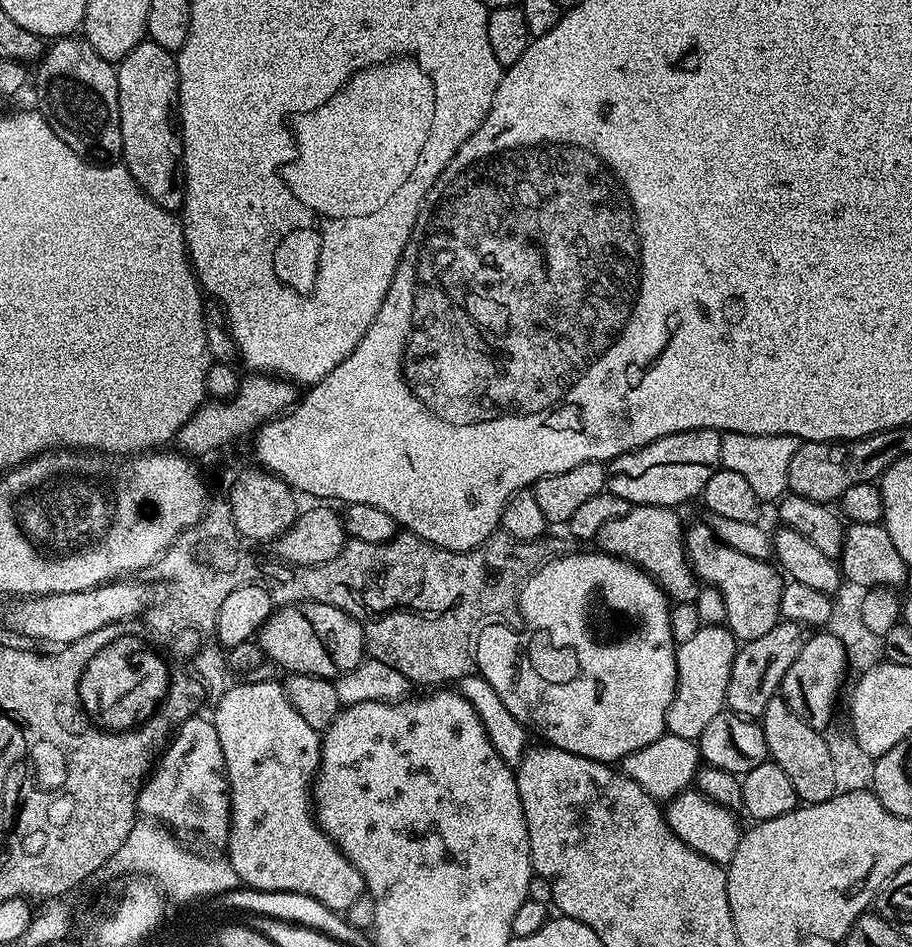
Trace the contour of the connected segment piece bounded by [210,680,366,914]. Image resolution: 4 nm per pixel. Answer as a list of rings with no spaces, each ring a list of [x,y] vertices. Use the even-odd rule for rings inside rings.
[[[256,680],[253,684],[233,683],[215,704],[216,713],[211,713],[210,719],[218,730],[218,742],[222,742],[224,772],[228,776],[228,797],[232,807],[226,860],[239,883],[255,888],[257,892],[297,892],[314,898],[330,911],[344,914],[366,889],[358,870],[316,823],[312,786],[320,770],[321,733],[316,732],[314,726],[309,726],[298,710],[294,710],[280,682]]]

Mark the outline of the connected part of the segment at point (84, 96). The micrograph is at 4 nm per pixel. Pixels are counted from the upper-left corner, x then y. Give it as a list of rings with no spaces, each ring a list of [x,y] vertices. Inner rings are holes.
[[[75,35],[56,38],[47,45],[34,68],[34,88],[40,99],[38,111],[49,126],[78,154],[89,162],[107,164],[116,162],[122,156],[122,126],[120,125],[120,107],[118,106],[118,78],[113,61],[102,58],[88,45],[88,41]]]

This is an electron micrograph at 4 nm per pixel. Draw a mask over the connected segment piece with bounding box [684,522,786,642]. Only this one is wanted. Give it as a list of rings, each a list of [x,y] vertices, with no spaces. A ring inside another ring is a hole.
[[[706,522],[685,531],[684,547],[693,572],[705,585],[717,588],[726,601],[726,627],[737,641],[762,638],[762,634],[774,630],[774,626],[780,623],[780,599],[786,580],[768,560],[750,558],[727,548],[712,535]]]

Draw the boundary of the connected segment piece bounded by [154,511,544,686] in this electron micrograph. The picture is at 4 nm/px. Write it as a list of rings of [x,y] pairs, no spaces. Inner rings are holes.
[[[207,511],[198,523],[190,526],[176,540],[180,548],[176,551],[170,549],[165,551],[154,568],[157,578],[164,580],[166,586],[172,590],[172,604],[156,612],[156,634],[167,632],[176,634],[181,629],[188,630],[188,620],[196,620],[196,616],[204,620],[204,616],[208,616],[208,604],[216,608],[216,600],[220,600],[220,592],[224,592],[224,588],[237,588],[239,584],[251,582],[261,584],[276,606],[320,602],[350,614],[350,618],[354,618],[362,626],[366,652],[371,659],[386,662],[386,666],[394,666],[394,670],[398,670],[398,674],[405,676],[413,685],[436,684],[432,686],[447,685],[444,684],[447,680],[459,682],[465,676],[473,675],[477,671],[476,636],[481,630],[495,627],[508,630],[521,623],[518,597],[522,581],[541,563],[540,555],[544,552],[543,543],[521,542],[503,530],[493,532],[490,538],[486,538],[486,542],[471,548],[469,552],[451,552],[426,542],[410,531],[400,530],[393,540],[381,544],[349,539],[338,554],[338,558],[322,566],[286,564],[275,558],[267,558],[268,560],[259,564],[246,549],[240,548],[241,541],[238,539],[236,528],[228,528],[228,520],[216,520],[216,512]],[[199,561],[207,561],[205,572],[200,572],[193,566],[194,562]],[[354,570],[378,572],[378,588],[382,590],[382,592],[378,590],[378,594],[382,596],[382,606],[388,606],[387,610],[384,612],[376,610],[374,614],[374,610],[368,608],[368,602],[364,602],[366,610],[360,614],[358,588],[362,586],[362,578],[358,578],[360,572]],[[390,590],[420,590],[420,608],[416,604],[410,604],[414,602],[414,598],[410,600],[410,592],[406,598],[406,592],[390,592]]]

